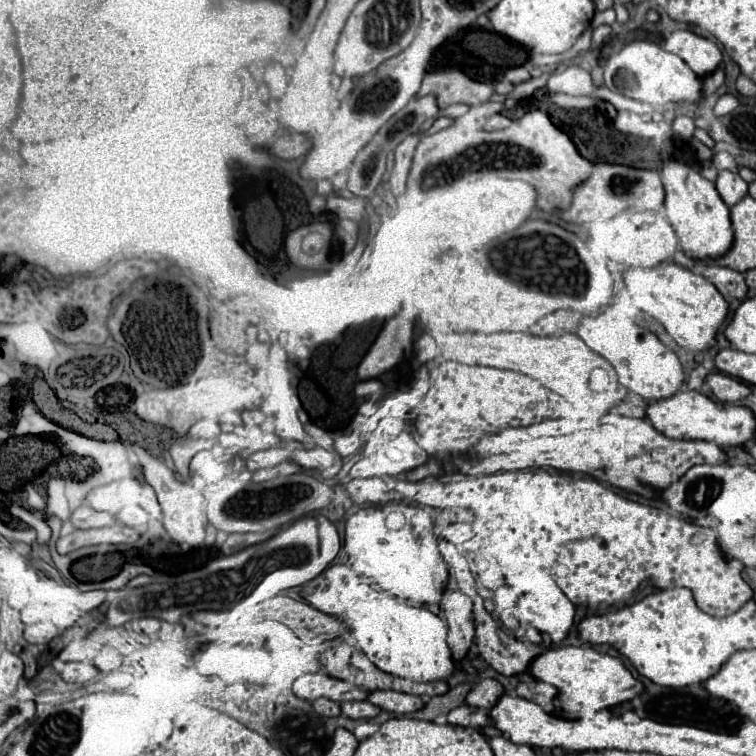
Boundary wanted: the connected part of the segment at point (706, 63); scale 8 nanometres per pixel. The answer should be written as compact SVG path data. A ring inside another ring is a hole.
M681 29L681 31L671 33L663 47L669 53L679 55L697 77L711 75L721 63L719 47L713 41L705 37L697 37L691 31Z

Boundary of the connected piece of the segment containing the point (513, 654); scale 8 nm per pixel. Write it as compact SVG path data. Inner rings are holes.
M483 607L473 609L473 621L475 621L477 647L481 657L501 675L509 677L525 673L531 659L549 647L549 641L543 641L543 645L533 645L533 643L527 645L507 635L497 625L497 621L493 621L491 615L485 613Z

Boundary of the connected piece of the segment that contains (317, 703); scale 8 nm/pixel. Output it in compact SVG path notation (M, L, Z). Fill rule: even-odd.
M315 699L311 705L319 715L325 715L325 717L337 717L339 715L339 703L335 703L335 701Z

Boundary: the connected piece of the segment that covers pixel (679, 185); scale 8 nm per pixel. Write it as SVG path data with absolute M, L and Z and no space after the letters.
M663 161L659 173L665 189L665 213L683 251L695 259L721 257L727 253L733 243L733 229L729 221L729 207L719 197L715 185L681 161Z

